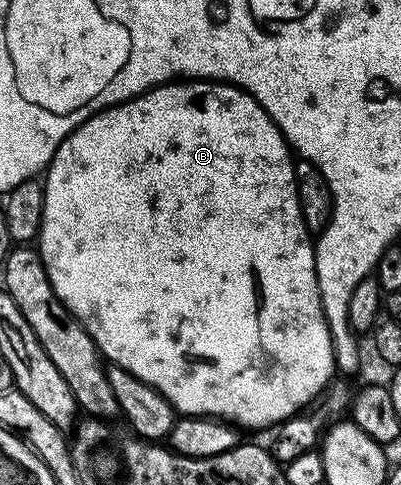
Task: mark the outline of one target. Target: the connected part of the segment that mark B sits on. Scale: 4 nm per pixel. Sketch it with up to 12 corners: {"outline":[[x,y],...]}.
{"outline":[[175,80],[58,145],[107,363],[274,428],[336,374],[286,137]]}

